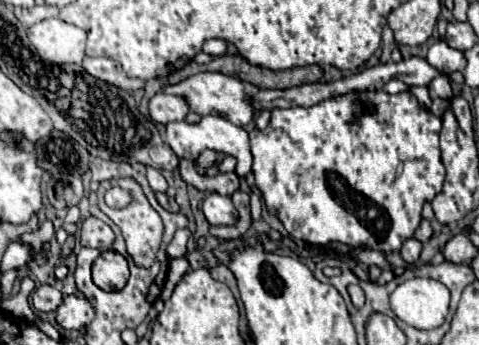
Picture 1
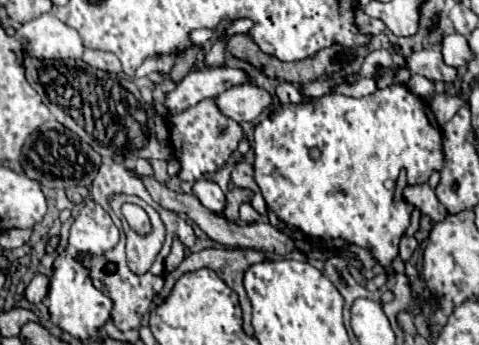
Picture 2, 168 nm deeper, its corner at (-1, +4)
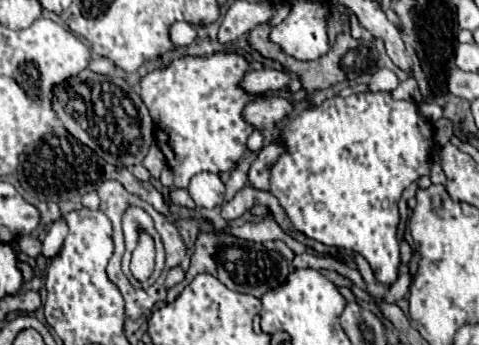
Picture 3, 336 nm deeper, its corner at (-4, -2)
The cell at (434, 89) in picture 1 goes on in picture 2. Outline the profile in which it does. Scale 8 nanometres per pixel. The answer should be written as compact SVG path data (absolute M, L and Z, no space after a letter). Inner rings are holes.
M412 74L410 82L408 82L406 86L408 86L416 96L420 96L420 98L430 98L430 96L434 96L434 86L432 86L432 82L430 82L428 78L420 76L420 74Z

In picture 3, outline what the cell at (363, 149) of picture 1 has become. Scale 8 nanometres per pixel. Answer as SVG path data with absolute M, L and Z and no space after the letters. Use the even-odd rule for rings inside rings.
M359 92L347 98L333 96L291 118L283 126L277 142L285 152L271 166L269 192L279 200L293 228L321 244L359 252L371 264L381 284L393 284L399 274L397 202L411 182L429 176L429 156L435 144L433 126L421 116L417 104L393 100L389 92Z

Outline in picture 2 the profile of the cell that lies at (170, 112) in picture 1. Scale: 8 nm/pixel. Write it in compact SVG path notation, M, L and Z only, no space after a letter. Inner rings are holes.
M202 68L196 72L190 72L174 92L166 96L166 106L170 112L182 112L188 106L198 104L204 98L214 98L220 92L248 84L250 78L244 70L236 68Z

